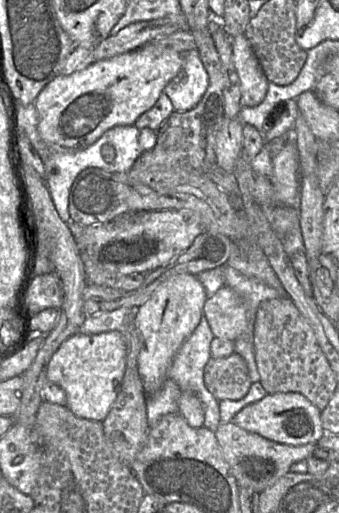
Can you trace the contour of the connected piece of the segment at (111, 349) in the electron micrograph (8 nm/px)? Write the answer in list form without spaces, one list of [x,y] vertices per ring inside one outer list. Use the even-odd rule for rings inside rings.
[[[121,331],[98,334],[75,333],[68,337],[49,361],[46,378],[66,393],[66,406],[77,417],[102,422],[114,403],[127,360],[127,343]]]

